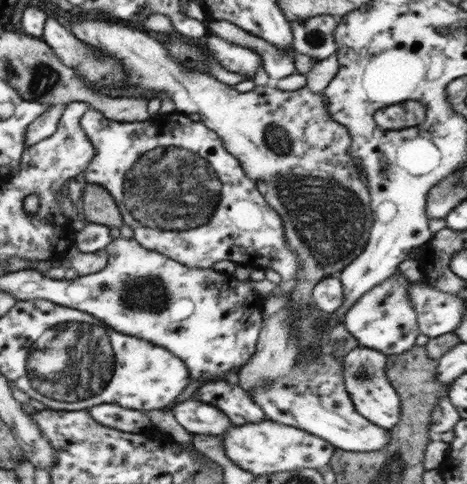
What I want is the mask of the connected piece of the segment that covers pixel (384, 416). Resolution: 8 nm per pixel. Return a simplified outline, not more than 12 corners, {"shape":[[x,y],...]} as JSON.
{"shape":[[364,346],[344,357],[344,387],[355,410],[392,430],[400,396],[388,356]]}

